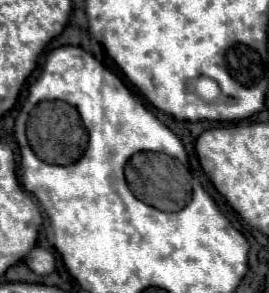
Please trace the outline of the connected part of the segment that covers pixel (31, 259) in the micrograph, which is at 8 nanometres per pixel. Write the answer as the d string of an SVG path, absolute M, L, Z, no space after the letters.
M36 247L30 251L26 257L26 265L36 273L36 275L48 275L54 271L54 255L42 247Z

